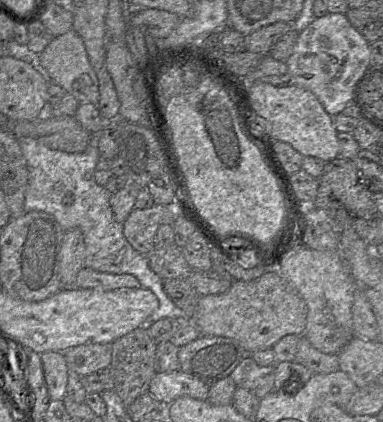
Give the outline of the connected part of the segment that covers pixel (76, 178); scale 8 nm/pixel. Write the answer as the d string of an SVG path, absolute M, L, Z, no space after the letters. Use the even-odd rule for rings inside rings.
M91 133L88 147L81 153L51 149L33 137L17 139L29 169L25 212L46 212L56 219L65 232L80 229L85 243L84 267L113 274L131 274L138 279L141 287L151 290L156 295L159 306L149 321L185 316L165 292L163 279L151 269L145 255L135 250L124 236L123 223L116 221L113 216L111 193L94 178L95 166L100 159L100 133ZM68 193L73 195L73 201L71 204L64 204Z

